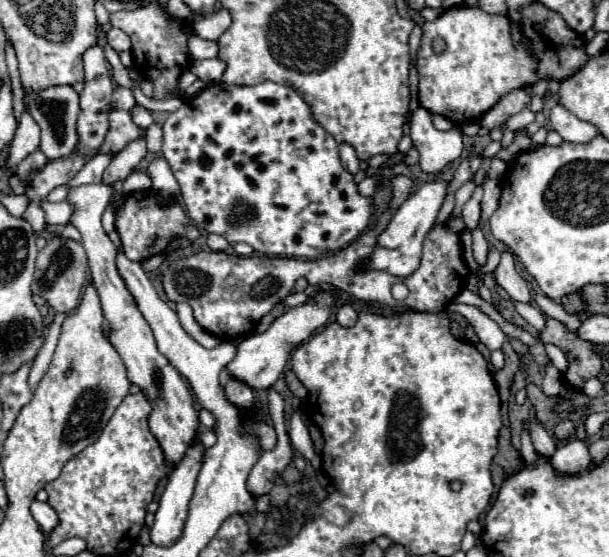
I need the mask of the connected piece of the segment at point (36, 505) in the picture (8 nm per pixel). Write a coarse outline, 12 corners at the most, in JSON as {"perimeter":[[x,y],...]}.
{"perimeter":[[32,501],[30,513],[34,521],[50,531],[58,523],[48,503]]}

